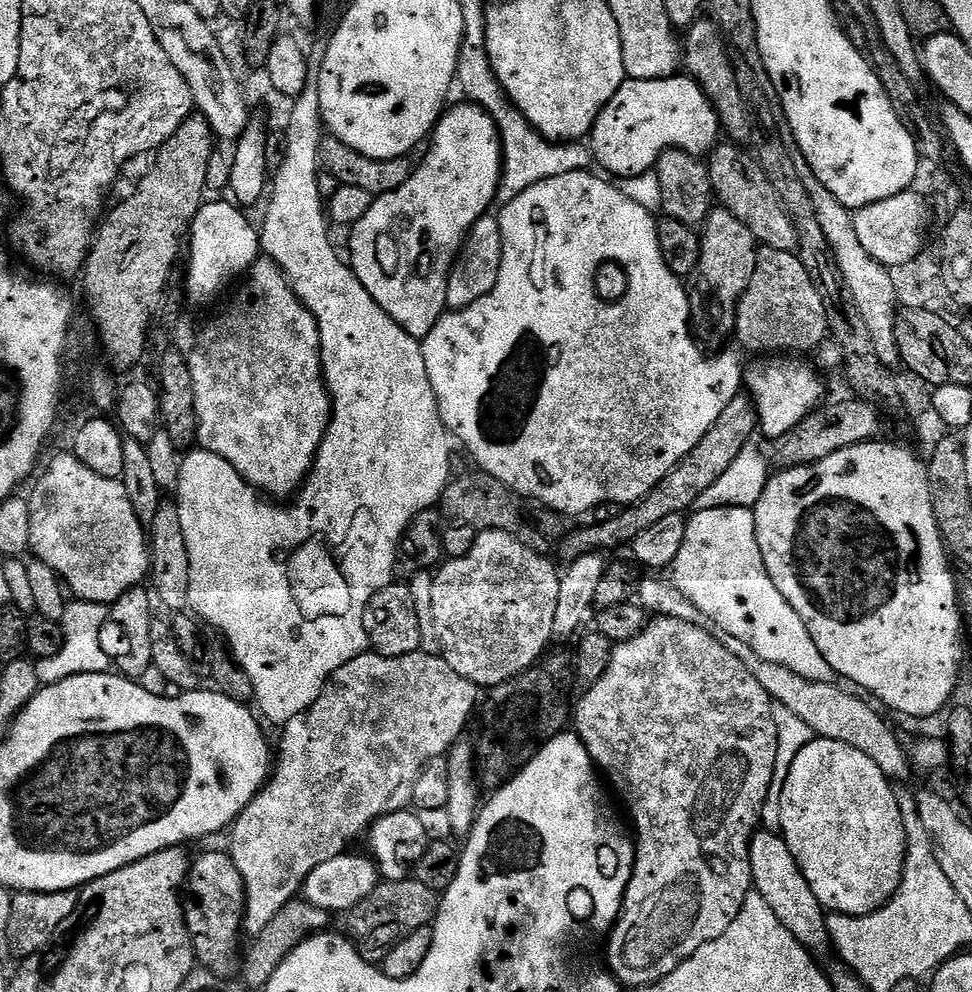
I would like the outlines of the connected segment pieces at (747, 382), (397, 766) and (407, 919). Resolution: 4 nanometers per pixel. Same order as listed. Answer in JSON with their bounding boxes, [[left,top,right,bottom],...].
[[742,354,824,438],[230,650,478,937],[346,878,438,962]]

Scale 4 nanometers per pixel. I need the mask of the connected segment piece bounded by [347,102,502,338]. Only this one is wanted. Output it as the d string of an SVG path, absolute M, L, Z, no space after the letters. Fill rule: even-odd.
M460 102L457 108L451 108L441 115L432 129L424 161L413 167L412 176L402 182L398 190L373 199L370 210L362 214L357 224L351 225L352 237L348 240L347 259L358 282L362 282L370 298L386 310L395 324L402 326L406 334L417 338L430 334L432 327L440 321L442 312L436 309L436 304L445 303L452 266L471 228L491 209L488 207L493 207L500 185L502 153L496 123L487 112L471 102Z

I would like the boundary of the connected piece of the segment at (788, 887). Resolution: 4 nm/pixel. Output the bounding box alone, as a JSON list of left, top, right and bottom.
[750,831,830,949]

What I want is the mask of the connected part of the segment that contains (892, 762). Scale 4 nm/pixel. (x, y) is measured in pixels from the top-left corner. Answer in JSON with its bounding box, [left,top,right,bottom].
[727,639,910,782]

